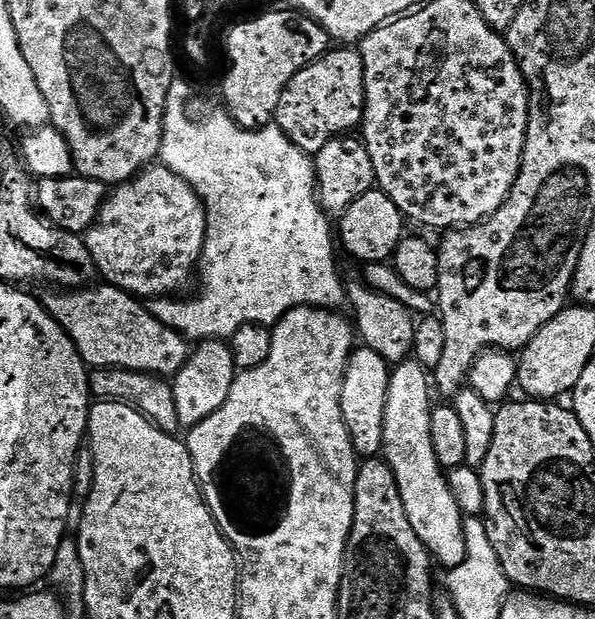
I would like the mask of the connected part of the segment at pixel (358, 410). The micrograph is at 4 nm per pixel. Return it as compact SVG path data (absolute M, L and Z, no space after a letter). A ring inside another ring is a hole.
M364 345L350 352L340 393L340 409L344 413L344 425L350 434L354 454L359 457L382 455L384 405L388 405L388 381L391 370L391 364L387 363L384 357L380 357L380 353Z

